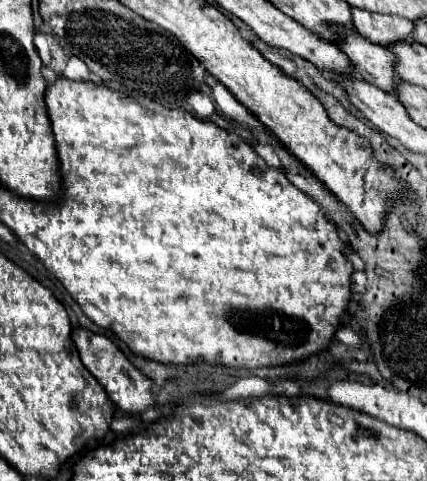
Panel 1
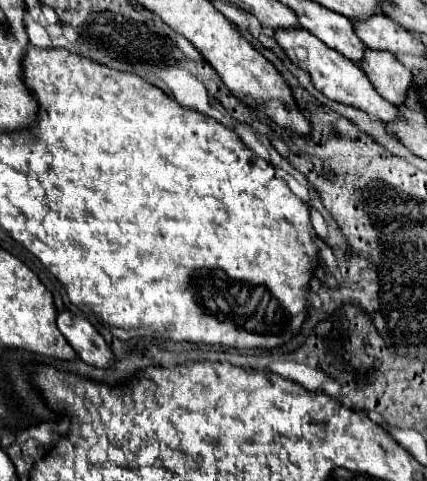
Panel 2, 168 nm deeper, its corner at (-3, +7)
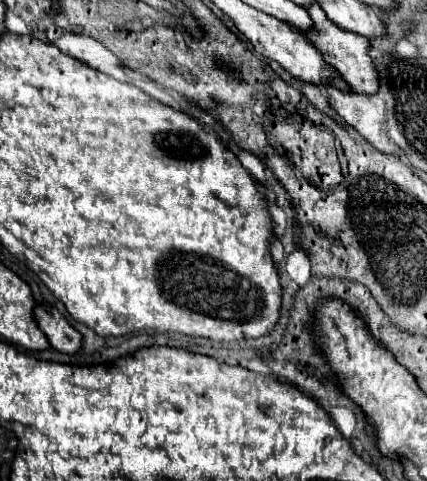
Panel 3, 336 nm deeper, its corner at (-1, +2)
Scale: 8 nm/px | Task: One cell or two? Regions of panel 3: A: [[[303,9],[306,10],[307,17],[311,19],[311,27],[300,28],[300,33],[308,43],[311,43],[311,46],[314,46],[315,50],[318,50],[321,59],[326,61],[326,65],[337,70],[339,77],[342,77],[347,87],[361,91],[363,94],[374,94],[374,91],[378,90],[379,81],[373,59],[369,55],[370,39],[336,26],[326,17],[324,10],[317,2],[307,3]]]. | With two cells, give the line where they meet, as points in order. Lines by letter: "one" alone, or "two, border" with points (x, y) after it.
A: one

